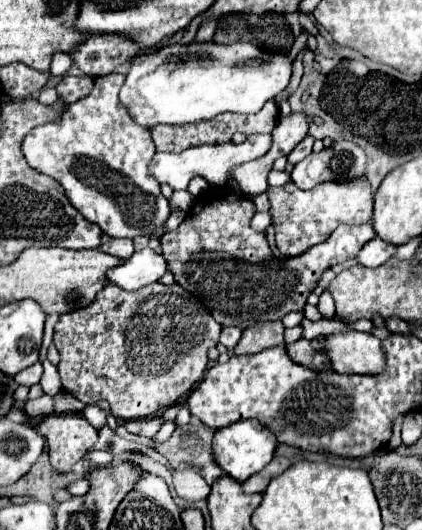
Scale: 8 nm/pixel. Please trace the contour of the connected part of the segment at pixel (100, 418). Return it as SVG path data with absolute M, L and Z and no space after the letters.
M89 404L83 410L83 416L89 420L89 424L93 424L95 428L101 428L107 422L107 414L97 406L97 404Z

